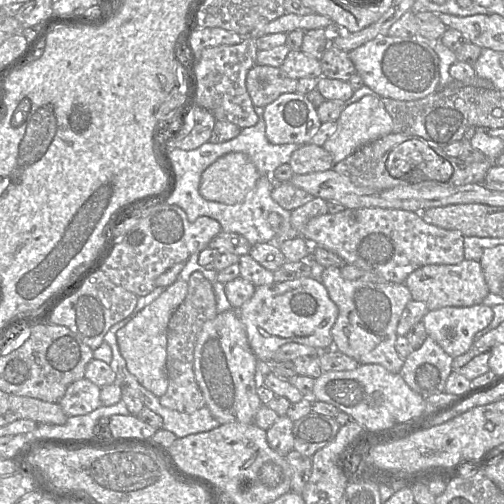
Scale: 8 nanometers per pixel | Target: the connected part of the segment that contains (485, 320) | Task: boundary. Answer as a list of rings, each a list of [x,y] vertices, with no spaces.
[[[478,304],[471,307],[443,307],[428,311],[422,319],[428,337],[432,338],[452,358],[473,347],[475,334],[486,328],[494,317],[492,307]]]

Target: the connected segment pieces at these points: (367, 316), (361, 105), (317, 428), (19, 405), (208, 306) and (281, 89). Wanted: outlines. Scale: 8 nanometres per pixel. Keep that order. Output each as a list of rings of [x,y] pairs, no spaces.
[[[337,267],[324,268],[321,282],[339,310],[331,329],[336,349],[359,364],[379,364],[392,373],[400,373],[404,359],[395,349],[396,329],[405,306],[412,300],[405,284],[348,280]]]
[[[366,95],[346,106],[337,120],[335,133],[326,140],[323,147],[332,156],[334,164],[345,159],[365,144],[393,132],[393,120],[378,95]]]
[[[311,411],[294,422],[293,449],[311,458],[318,450],[331,443],[339,430],[335,418]]]
[[[9,395],[9,410],[20,414],[20,418],[31,419],[38,424],[63,425],[68,418],[59,403],[26,396]]]
[[[194,272],[188,281],[188,292],[184,301],[173,313],[167,334],[168,389],[159,398],[163,407],[191,414],[206,406],[204,396],[194,374],[194,348],[203,324],[218,314],[212,283],[200,272]]]
[[[255,64],[247,73],[246,88],[254,106],[266,107],[281,94],[297,92],[298,80],[284,74],[280,67]]]

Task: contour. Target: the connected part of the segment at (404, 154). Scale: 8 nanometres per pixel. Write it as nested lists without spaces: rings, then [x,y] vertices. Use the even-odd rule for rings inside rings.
[[[407,140],[392,149],[386,161],[389,174],[408,183],[425,180],[446,182],[453,174],[452,165],[427,144]]]

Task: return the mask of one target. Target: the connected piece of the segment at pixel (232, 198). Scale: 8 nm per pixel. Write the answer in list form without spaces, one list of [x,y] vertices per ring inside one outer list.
[[[229,152],[204,170],[199,193],[208,201],[234,205],[246,198],[260,177],[247,154]]]

